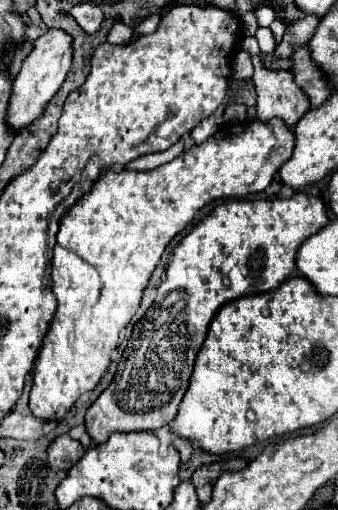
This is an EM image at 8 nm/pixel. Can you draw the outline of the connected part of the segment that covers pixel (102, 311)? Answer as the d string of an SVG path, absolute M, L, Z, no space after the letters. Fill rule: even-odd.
M281 118L267 122L245 120L231 124L229 132L213 134L207 142L185 150L175 160L145 172L107 172L97 186L63 218L57 232L57 244L51 260L51 290L57 300L53 322L43 338L43 346L33 368L33 388L29 396L31 412L41 420L61 420L73 408L77 398L93 390L111 364L111 352L119 346L119 332L135 316L143 288L159 264L167 244L195 216L199 208L217 198L237 198L265 190L295 148L295 134Z

